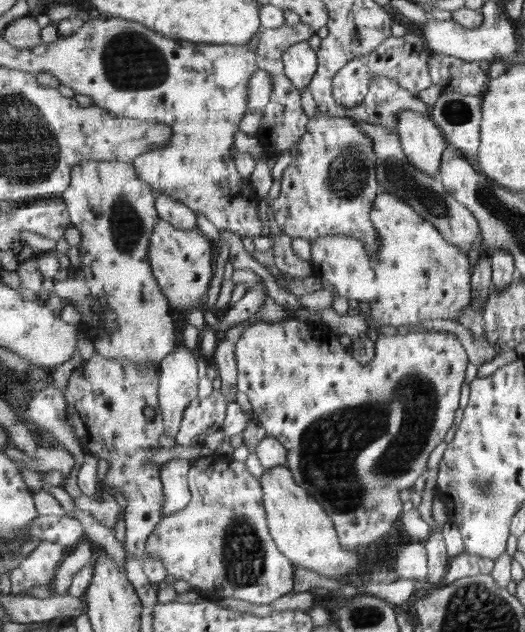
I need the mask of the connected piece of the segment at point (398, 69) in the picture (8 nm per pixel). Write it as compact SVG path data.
M408 32L401 37L388 37L372 54L355 57L343 67L343 70L335 73L333 84L335 103L347 108L359 106L369 95L371 81L380 76L397 81L401 88L409 90L417 97L420 91L434 85L430 75L429 58L431 49L425 37Z

